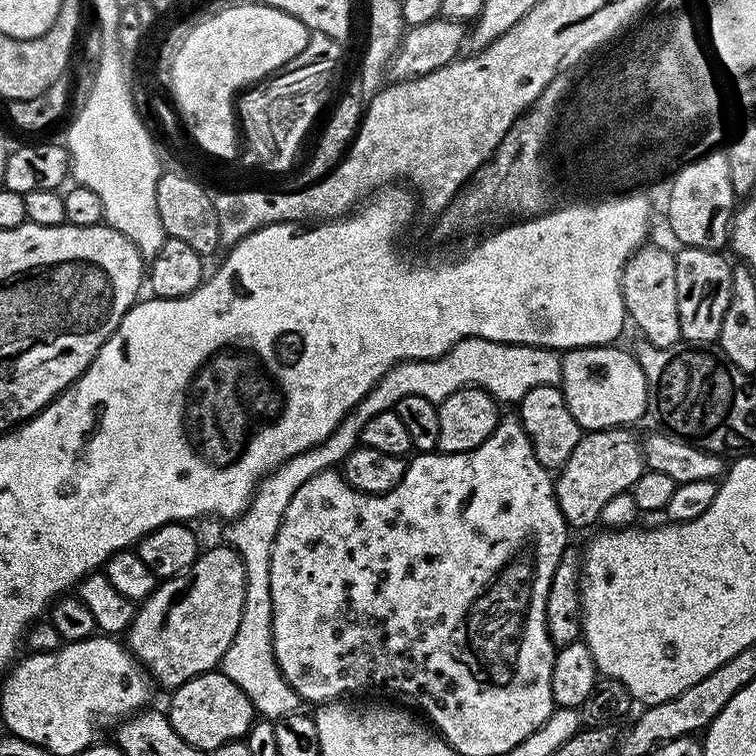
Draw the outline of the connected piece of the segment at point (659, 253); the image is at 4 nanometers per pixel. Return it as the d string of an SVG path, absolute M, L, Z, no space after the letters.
M653 242L645 243L626 262L622 274L622 298L627 319L636 323L647 343L669 348L681 343L680 299L676 281L676 257Z

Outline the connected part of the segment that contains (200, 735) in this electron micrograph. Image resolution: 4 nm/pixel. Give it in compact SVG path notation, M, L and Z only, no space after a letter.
M219 671L205 672L203 676L196 676L192 680L181 684L171 693L172 701L166 707L166 715L170 726L190 746L200 748L206 754L215 753L218 746L228 740L244 740L251 731L254 723L254 709L250 698L230 678Z

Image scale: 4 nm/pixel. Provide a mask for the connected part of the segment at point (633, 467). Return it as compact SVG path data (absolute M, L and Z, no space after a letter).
M613 426L581 435L578 446L574 446L570 458L559 469L560 480L558 476L554 484L556 501L573 529L595 525L610 498L632 489L634 482L638 482L645 472L644 448L628 430L624 426Z

